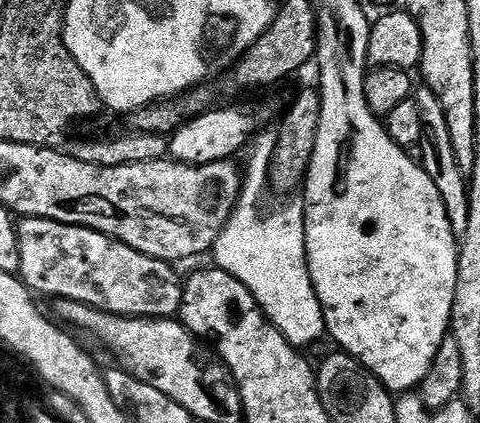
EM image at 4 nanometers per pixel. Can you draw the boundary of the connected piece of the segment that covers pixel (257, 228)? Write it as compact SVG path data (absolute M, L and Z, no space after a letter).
M262 131L252 141L253 153L249 161L243 164L243 179L241 181L241 199L238 200L236 210L232 212L228 224L221 231L219 238L211 249L214 256L214 265L231 274L237 281L247 286L261 311L289 339L290 344L296 348L304 348L315 340L326 335L325 319L322 306L315 294L314 284L310 280L309 267L306 264L306 234L305 211L302 205L291 204L285 208L279 208L271 213L268 220L261 218L261 195L267 192L269 183L269 163L273 157L273 151L277 145L277 137L271 131Z

